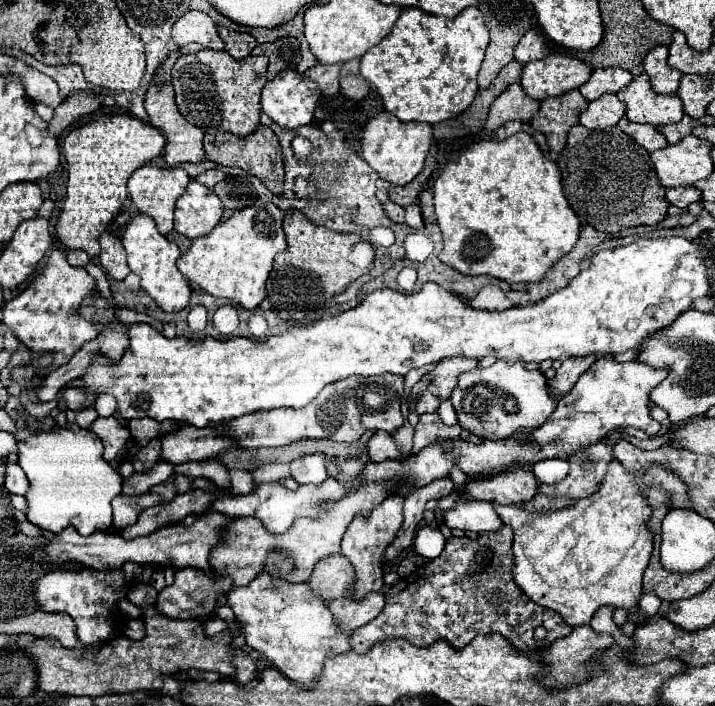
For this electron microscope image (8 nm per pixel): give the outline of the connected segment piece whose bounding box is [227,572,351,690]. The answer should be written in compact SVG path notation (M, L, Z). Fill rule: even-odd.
M263 572L249 586L233 586L227 594L227 604L233 608L237 622L243 624L247 644L263 652L285 678L307 690L317 688L323 664L329 656L351 650L351 632L339 630L327 602L313 594L309 584L271 582L269 574Z

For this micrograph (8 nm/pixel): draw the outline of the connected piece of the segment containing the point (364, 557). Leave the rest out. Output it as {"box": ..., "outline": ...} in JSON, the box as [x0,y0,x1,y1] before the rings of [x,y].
{"box":[340,496,403,600],"outline":[[[389,496],[381,506],[377,506],[369,518],[355,518],[347,532],[343,534],[340,554],[349,558],[353,570],[355,570],[355,588],[353,588],[353,598],[363,600],[369,592],[379,592],[383,588],[383,552],[385,548],[393,542],[397,536],[401,524],[403,524],[403,496]]]}

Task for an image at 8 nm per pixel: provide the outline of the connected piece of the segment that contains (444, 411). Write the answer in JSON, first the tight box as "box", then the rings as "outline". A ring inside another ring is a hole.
{"box":[439,400,457,424],"outline":[[[447,400],[445,404],[441,404],[441,408],[439,408],[439,416],[441,416],[441,420],[445,422],[445,424],[457,424],[457,412],[455,412],[455,408],[453,408],[453,404]]]}

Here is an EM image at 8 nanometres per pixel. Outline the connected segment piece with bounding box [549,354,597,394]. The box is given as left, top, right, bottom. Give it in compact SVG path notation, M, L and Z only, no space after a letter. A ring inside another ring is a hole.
M581 356L581 358L567 358L559 368L557 368L557 376L549 382L549 390L553 394L567 394L569 390L573 390L577 378L589 370L589 366L597 360L597 356Z

